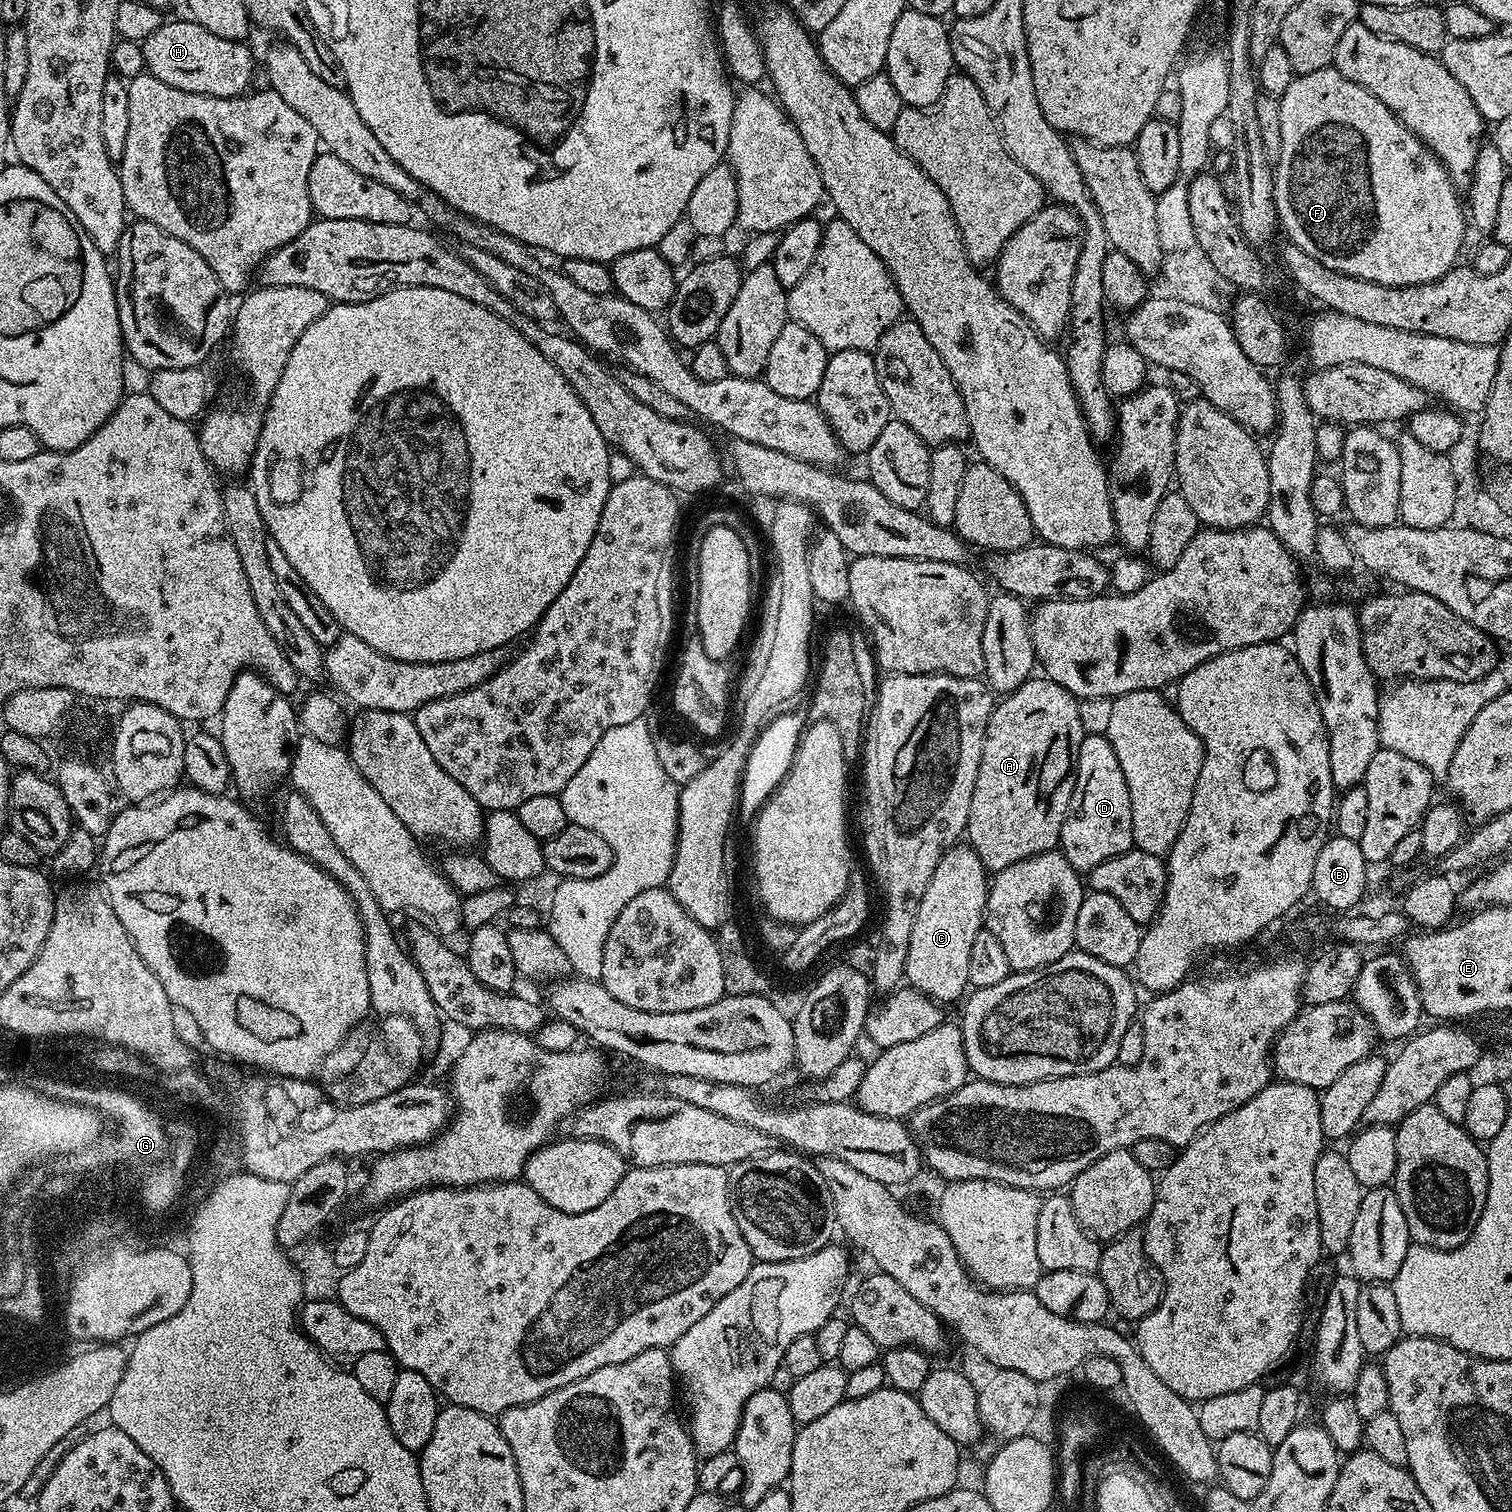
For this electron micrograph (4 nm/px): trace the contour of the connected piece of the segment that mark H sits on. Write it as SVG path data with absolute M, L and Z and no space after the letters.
M165 19L150 38L142 41L147 75L166 82L166 86L203 96L230 98L245 95L253 87L252 75L258 72L258 60L252 57L247 48L249 45L239 40L218 38L218 34L210 34L206 26L195 20L183 19Z

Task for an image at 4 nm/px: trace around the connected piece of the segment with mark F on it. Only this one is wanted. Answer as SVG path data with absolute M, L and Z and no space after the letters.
M1333 66L1314 70L1314 74L1296 75L1294 82L1290 82L1290 86L1286 89L1286 94L1282 94L1278 99L1282 114L1282 146L1278 153L1280 161L1277 159L1274 164L1276 218L1279 227L1288 235L1285 237L1291 243L1302 246L1306 254L1318 258L1322 266L1338 270L1338 274L1346 274L1350 278L1362 278L1366 282L1378 282L1391 288L1429 284L1457 267L1459 260L1456 259L1459 258L1460 247L1464 244L1464 228L1466 232L1466 208L1462 203L1461 193L1452 183L1443 162L1387 106L1378 102L1378 98L1374 98L1370 90L1350 82L1350 78L1346 78Z

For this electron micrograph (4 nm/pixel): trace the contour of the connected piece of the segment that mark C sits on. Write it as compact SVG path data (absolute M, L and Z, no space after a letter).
M960 842L949 848L938 862L938 866L934 866L930 886L926 886L926 894L922 894L922 902L918 906L910 930L910 946L904 963L904 980L941 1005L948 1006L951 1000L959 1001L965 995L964 988L969 987L970 949L975 935L985 927L984 908L988 905L989 883L990 873L982 866L978 854L967 843Z

